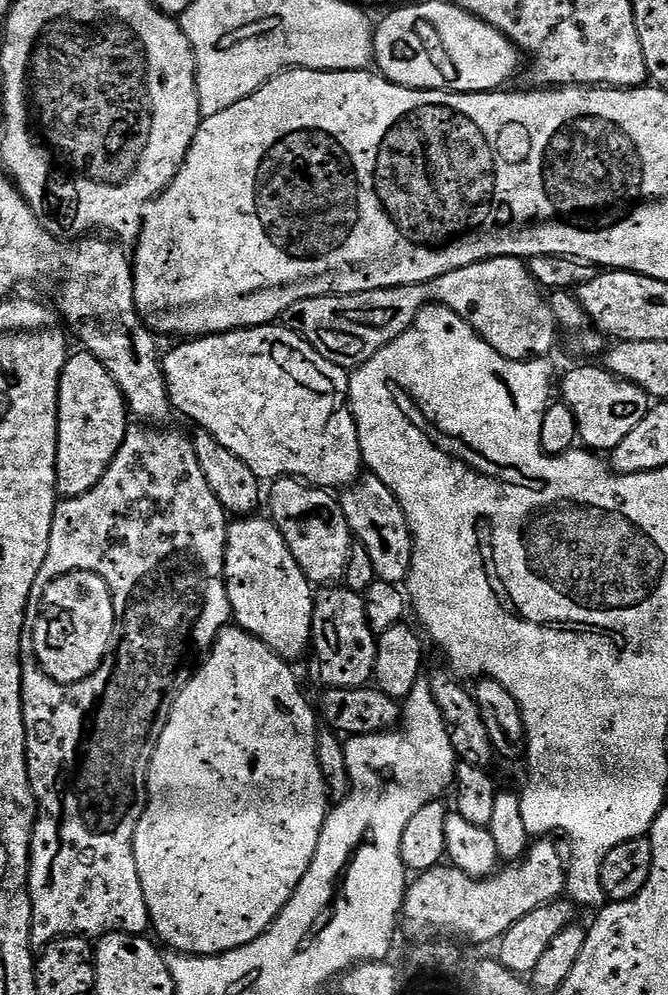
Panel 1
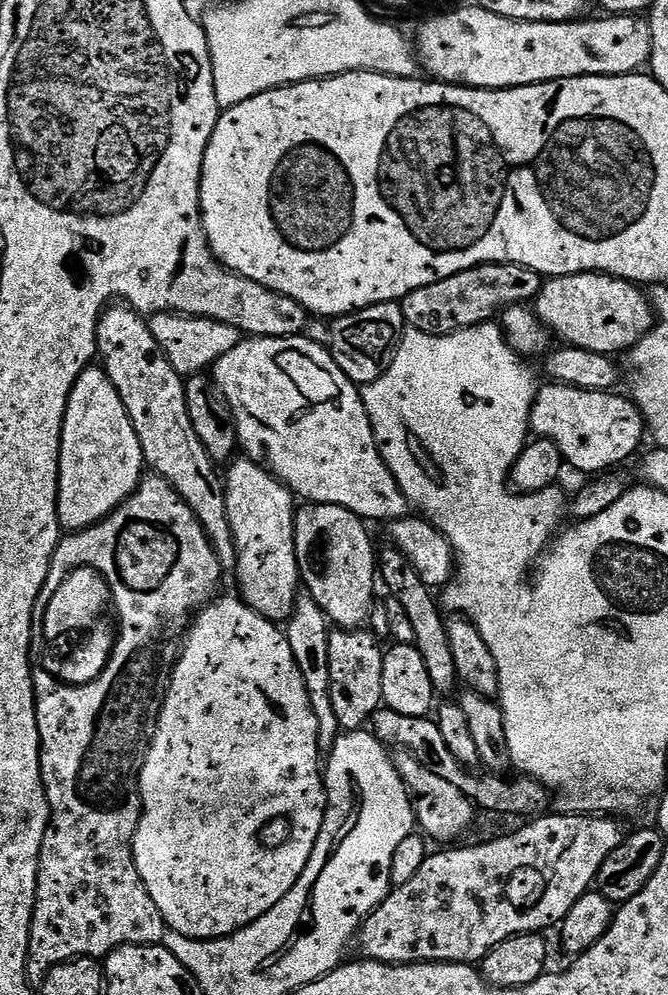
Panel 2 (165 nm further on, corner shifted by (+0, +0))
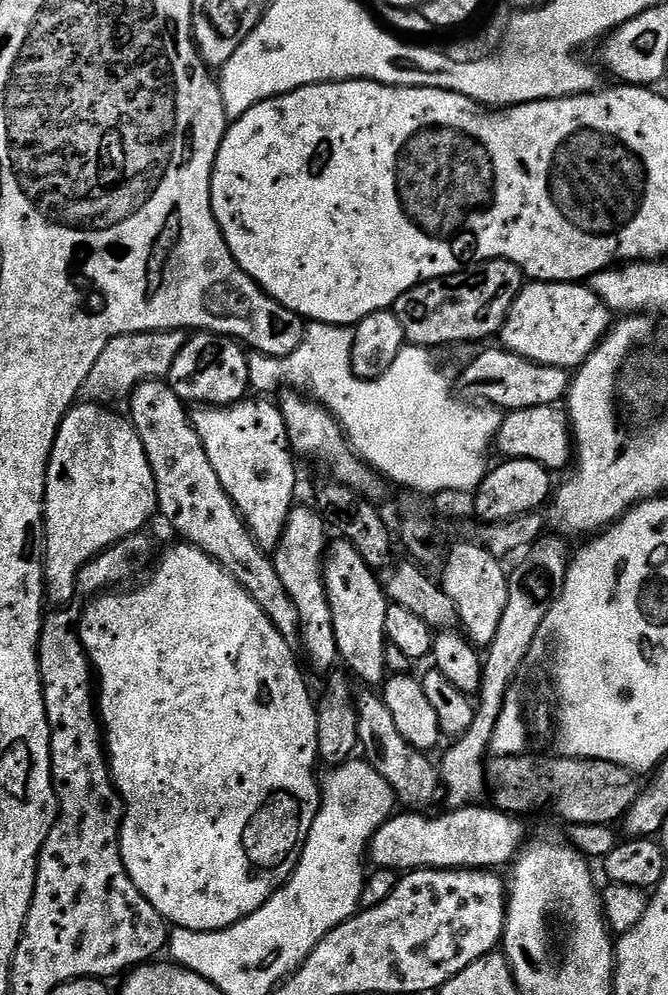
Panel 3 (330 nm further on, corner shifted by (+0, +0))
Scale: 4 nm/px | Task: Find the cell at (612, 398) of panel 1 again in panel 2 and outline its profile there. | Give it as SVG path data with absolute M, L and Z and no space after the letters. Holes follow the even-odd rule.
M555 382L545 385L537 391L532 404L530 428L539 439L552 440L558 446L569 469L604 474L609 471L607 468L641 451L640 439L645 439L646 425L627 395L615 396L617 393L612 390L595 392Z

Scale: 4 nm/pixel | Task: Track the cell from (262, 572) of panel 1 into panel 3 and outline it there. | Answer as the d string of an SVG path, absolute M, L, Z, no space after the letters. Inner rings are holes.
M245 398L226 408L200 406L191 413L190 419L198 438L202 438L206 458L210 458L214 474L218 474L218 482L222 482L222 490L226 490L226 494L240 511L244 524L252 531L252 537L259 542L265 552L272 554L280 544L288 516L294 507L292 499L296 496L297 461L288 443L288 431L284 416L280 413L280 405L276 402L271 404L268 400L271 399Z

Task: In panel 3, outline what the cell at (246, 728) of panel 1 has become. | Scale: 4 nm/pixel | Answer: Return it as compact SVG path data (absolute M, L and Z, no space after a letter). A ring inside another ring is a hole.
M176 542L176 543L180 543L180 544L176 544L176 545L174 545L174 546L173 546L173 548L172 548L172 549L170 549L170 550L169 550L169 552L168 552L168 553L166 553L166 554L165 554L165 556L164 556L164 557L162 557L162 558L161 558L161 560L160 560L160 565L158 565L158 566L157 566L157 568L156 568L156 573L154 573L154 574L153 574L153 576L152 576L152 577L150 577L150 578L149 578L149 580L148 580L148 581L146 581L146 582L145 582L145 584L144 584L144 585L142 585L142 586L141 586L141 588L136 588L136 589L134 589L134 590L133 590L133 592L124 592L124 591L128 591L128 590L120 590L120 591L117 591L117 592L120 592L120 593L118 593L118 594L117 594L117 596L104 596L104 595L108 595L108 594L100 594L100 595L97 595L97 596L100 596L100 597L98 597L98 598L97 598L97 600L96 600L96 601L94 601L94 602L93 602L93 604L92 604L92 605L90 605L90 606L89 606L89 608L88 608L88 609L86 609L86 610L85 610L85 612L84 612L84 617L82 617L82 618L81 618L81 620L80 620L80 632L79 632L79 631L78 631L78 639L79 639L79 641L80 641L80 643L81 643L81 644L83 644L83 646L84 646L84 650L85 650L85 652L87 652L87 653L88 653L88 658L89 658L89 661L90 661L90 663L91 663L91 666L92 666L92 671L93 671L93 673L94 673L94 676L95 676L95 679L96 679L96 680L97 680L97 681L98 681L98 719L99 719L99 721L100 721L100 723L101 723L101 725L102 725L102 732L103 732L103 735L104 735L104 736L105 736L105 737L106 737L106 752L107 752L107 755L108 755L108 756L109 756L109 757L110 757L110 767L111 767L111 770L112 770L112 779L113 779L113 780L115 780L115 782L116 782L116 791L117 791L117 792L119 792L119 793L120 793L120 798L121 798L121 801L123 801L123 803L124 803L124 804L125 804L125 805L127 805L127 807L128 807L128 808L129 808L129 809L132 809L132 808L137 808L137 810L138 810L138 811L140 811L140 812L141 812L141 814L142 814L142 815L144 815L144 832L145 832L145 834L146 834L146 835L148 835L148 836L156 836L156 835L160 835L160 837L158 837L158 838L157 838L157 840L156 840L156 848L157 848L157 850L158 850L158 851L160 851L160 852L164 852L164 856L131 856L131 854L128 854L128 855L125 855L125 857L124 857L124 865L125 865L125 866L126 866L126 870L127 870L127 871L128 871L128 873L129 873L129 874L130 874L130 878L131 878L131 879L132 879L132 881L133 881L133 882L134 882L134 886L138 886L138 890L139 890L139 891L140 891L140 892L141 892L141 893L142 893L142 895L144 895L144 896L145 896L145 898L146 898L146 899L147 899L147 900L148 900L148 901L149 901L149 902L150 902L150 906L154 906L154 910L158 910L158 914L159 914L159 915L160 915L160 916L163 916L163 917L164 917L164 919L165 919L165 921L167 921L167 923L168 923L168 924L169 924L169 925L172 925L172 926L175 926L175 927L178 927L178 928L185 928L185 929L186 929L186 930L194 930L194 931L195 931L195 932L220 932L220 931L221 931L221 930L223 930L223 929L224 929L224 928L229 928L229 926L230 926L230 925L231 925L231 924L236 924L236 923L237 923L237 922L238 922L238 921L239 921L239 920L245 920L245 918L247 918L247 916L249 916L249 915L250 915L250 914L254 914L254 913L255 913L255 912L257 912L257 911L258 911L258 909L260 909L260 908L261 908L261 906L262 906L262 905L264 905L264 903L265 903L265 902L266 902L266 901L267 901L267 900L269 900L269 898L271 898L271 896L272 896L272 895L274 895L274 893L276 893L276 891L277 891L277 890L279 890L279 889L280 889L280 888L283 888L283 887L284 887L284 885L285 885L285 884L287 884L287 883L288 883L288 879L290 879L290 878L291 878L291 876L292 876L292 871L293 871L293 870L295 870L295 869L296 869L296 867L297 867L297 866L298 866L298 862L299 862L299 861L300 861L300 855L301 855L301 854L302 854L302 850L303 850L303 849L304 849L304 842L305 842L305 840L307 840L307 838L308 838L308 835L309 835L309 834L310 834L310 830L311 830L311 829L312 829L312 827L313 827L313 826L314 826L314 822L315 822L315 821L316 821L316 813L317 813L317 812L319 812L319 811L320 811L320 793L321 793L321 791L322 791L322 788L321 788L321 785L320 785L320 784L319 784L319 783L318 783L318 776L317 776L317 780L316 780L316 764L317 764L317 765L318 765L318 708L317 708L317 705L316 705L316 704L315 704L315 703L314 703L314 700L313 700L313 704L312 704L312 696L311 696L311 694L310 694L310 693L308 693L308 684L307 684L307 682L306 682L306 681L304 681L304 676L303 676L303 674L302 674L302 673L300 673L300 664L299 664L299 662L298 662L298 661L296 661L296 656L295 656L295 654L294 654L294 653L292 653L292 648L293 648L293 645L292 645L292 644L291 644L291 643L290 643L290 642L289 642L289 641L288 641L288 639L287 639L287 638L286 638L286 637L285 637L285 636L283 636L283 635L282 635L282 634L278 634L278 630L277 630L277 629L276 629L276 627L275 627L275 626L274 626L274 622L270 622L270 618L269 618L269 617L268 617L268 615L267 615L267 614L265 614L265 612L264 612L264 611L263 611L263 610L262 610L262 606L258 606L258 602L254 602L254 598L250 598L250 594L249 594L249 593L248 593L248 592L247 592L247 591L246 591L246 589L245 589L245 588L244 588L244 587L242 587L242 585L241 585L241 584L240 584L240 583L239 583L239 582L238 582L238 581L236 581L236 579L234 579L234 578L233 578L233 577L232 577L232 575L230 575L230 573L229 573L229 572L228 572L228 571L227 571L227 570L226 570L226 569L224 569L224 568L223 568L223 566L222 566L222 565L220 565L220 564L219 564L219 563L218 563L218 561L217 561L217 560L215 560L215 559L214 559L214 558L210 558L210 554L206 554L206 553L205 553L205 552L203 552L203 550L201 550L201 549L200 549L200 548L195 548L195 547L194 547L194 545L193 545L193 544L190 544L190 543L187 543L187 542Z

